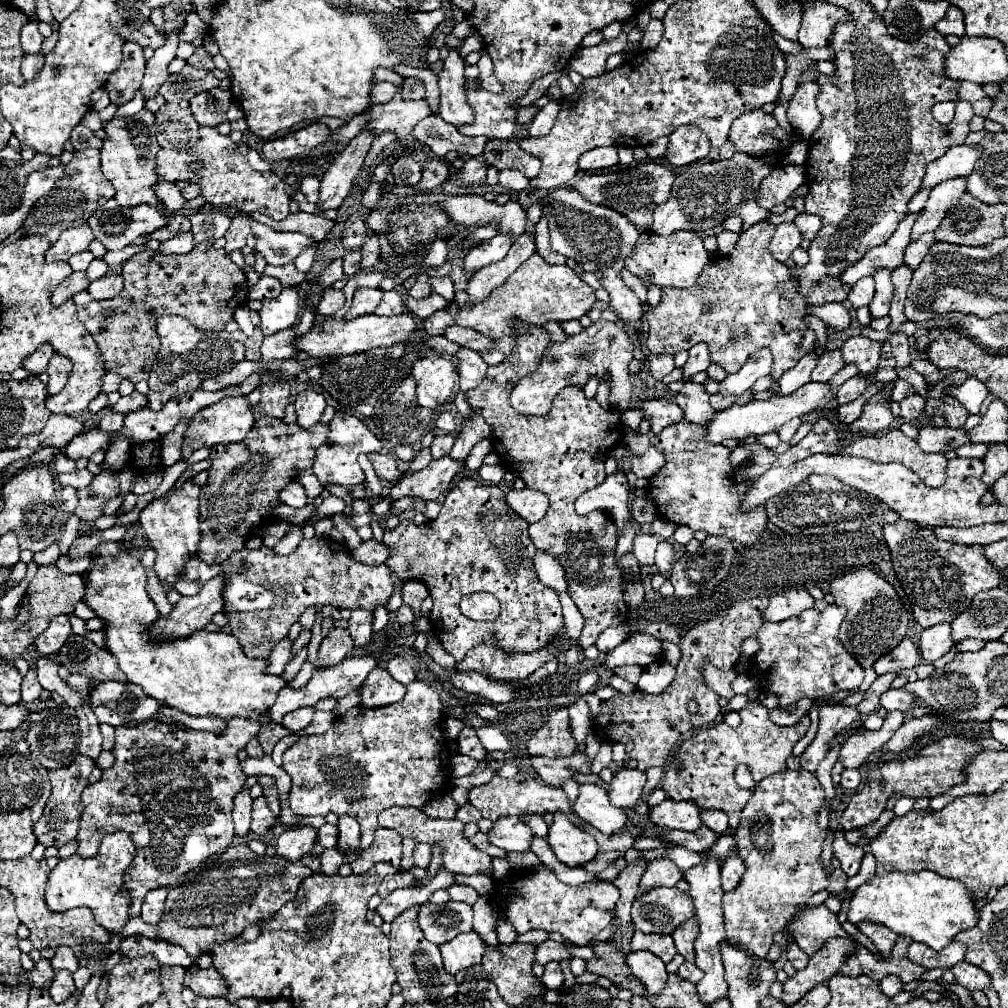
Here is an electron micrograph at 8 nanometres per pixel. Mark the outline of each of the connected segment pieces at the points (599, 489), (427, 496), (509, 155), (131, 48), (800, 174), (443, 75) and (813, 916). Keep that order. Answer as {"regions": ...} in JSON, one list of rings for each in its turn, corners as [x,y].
{"regions":[[[[614,472],[606,476],[606,480],[584,492],[576,500],[576,512],[578,514],[588,514],[592,510],[610,510],[612,518],[618,526],[618,546],[616,546],[616,556],[630,552],[632,550],[632,540],[634,540],[634,528],[630,522],[630,510],[628,510],[628,498],[630,498],[630,488],[624,472]]],[[[442,456],[432,460],[420,472],[404,476],[390,490],[390,500],[404,496],[418,496],[424,500],[436,500],[448,492],[452,478],[464,468],[462,460],[452,460],[450,456]]],[[[496,138],[488,140],[484,144],[484,158],[496,170],[506,170],[506,168],[520,170],[526,178],[534,178],[542,168],[540,158],[528,156],[518,146],[518,142],[510,142],[510,140],[496,140]]],[[[126,42],[122,48],[122,64],[106,82],[106,92],[110,94],[110,102],[116,106],[126,104],[134,98],[140,88],[144,76],[146,60],[142,56],[142,48],[138,44]]],[[[796,164],[776,166],[774,172],[770,172],[768,178],[760,186],[758,206],[770,210],[778,204],[784,204],[790,198],[792,190],[796,190],[804,182],[806,182],[804,166],[796,166]]],[[[452,48],[450,56],[444,60],[444,68],[438,74],[438,84],[440,84],[440,118],[454,126],[470,124],[474,120],[474,116],[472,116],[472,108],[466,102],[466,94],[464,94],[464,86],[462,86],[464,84],[464,60],[458,56],[456,48]]],[[[824,904],[796,908],[796,914],[788,920],[786,930],[790,932],[790,938],[810,956],[826,940],[834,936],[846,936],[836,920],[836,914],[832,914]]]]}

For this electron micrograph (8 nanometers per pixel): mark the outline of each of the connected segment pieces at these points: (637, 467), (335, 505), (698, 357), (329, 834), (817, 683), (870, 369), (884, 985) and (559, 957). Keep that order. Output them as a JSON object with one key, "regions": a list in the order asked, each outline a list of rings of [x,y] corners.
{"regions":[[[[654,444],[640,456],[634,456],[632,454],[632,472],[638,476],[638,478],[652,478],[662,466],[664,466],[664,452],[660,452]]],[[[330,496],[330,498],[324,498],[324,502],[318,506],[318,518],[326,516],[326,514],[340,514],[344,510],[346,502],[336,498],[336,496]]],[[[704,342],[694,344],[688,350],[688,354],[690,354],[690,358],[684,364],[684,380],[690,380],[690,376],[694,376],[696,372],[704,372],[712,362],[710,352],[708,352],[708,344],[704,344]]],[[[324,824],[320,830],[318,830],[318,842],[322,844],[322,848],[332,848],[338,840],[338,828],[336,826],[330,826],[330,824]]],[[[830,604],[822,612],[812,608],[812,610],[800,612],[798,616],[792,616],[784,622],[764,622],[762,624],[762,628],[756,634],[756,638],[760,640],[760,652],[754,656],[758,670],[764,674],[764,676],[760,676],[758,682],[766,692],[778,694],[782,706],[798,702],[802,696],[810,696],[810,698],[818,700],[818,698],[828,696],[838,690],[856,690],[862,684],[864,670],[860,668],[858,660],[852,654],[848,654],[846,648],[838,640],[838,626],[844,620],[844,614],[846,614],[844,608]]],[[[852,336],[840,346],[842,360],[846,366],[856,364],[858,376],[862,376],[862,378],[874,376],[878,370],[880,346],[882,346],[882,342],[874,342],[864,336]]],[[[890,976],[890,978],[882,978],[880,980],[880,990],[886,994],[886,996],[896,996],[896,994],[900,994],[902,992],[902,980],[898,980],[896,976]]],[[[546,940],[538,946],[536,950],[536,964],[546,964],[546,962],[562,962],[562,960],[570,960],[572,958],[572,944],[566,942],[554,942],[554,940]]]]}

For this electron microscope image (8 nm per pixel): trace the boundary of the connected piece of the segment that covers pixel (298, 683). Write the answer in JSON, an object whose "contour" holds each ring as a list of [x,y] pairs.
{"contour":[[[306,660],[304,662],[304,666],[300,668],[300,672],[296,674],[296,678],[294,680],[290,680],[290,684],[288,684],[288,688],[304,688],[304,684],[308,684],[308,680],[312,678],[312,674],[316,672],[316,666],[310,662],[310,660]]]}

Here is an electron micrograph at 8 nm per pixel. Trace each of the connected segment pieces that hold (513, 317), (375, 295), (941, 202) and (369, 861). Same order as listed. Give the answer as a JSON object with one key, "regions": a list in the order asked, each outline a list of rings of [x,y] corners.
{"regions":[[[[454,246],[448,254],[448,258],[454,260],[454,268],[450,272],[452,280],[456,282],[456,300],[460,302],[460,312],[456,316],[458,326],[468,326],[478,330],[484,336],[490,336],[496,340],[496,348],[490,352],[482,352],[482,358],[486,364],[500,364],[512,354],[512,348],[516,346],[516,324],[530,324],[544,328],[546,322],[568,322],[578,320],[584,316],[596,302],[594,290],[574,274],[570,266],[550,266],[546,264],[538,254],[528,258],[500,288],[496,288],[484,302],[478,306],[466,306],[466,282],[472,274],[462,270],[462,258],[466,250],[460,250],[460,246]]],[[[358,288],[352,296],[350,308],[344,314],[344,318],[352,320],[352,318],[362,316],[362,314],[372,314],[376,310],[376,306],[380,304],[380,300],[382,300],[380,288]]],[[[968,176],[952,178],[946,182],[940,182],[936,188],[932,188],[932,194],[930,194],[926,206],[912,228],[912,240],[920,238],[924,232],[932,232],[940,226],[940,220],[946,216],[948,208],[952,208],[952,204],[966,192],[966,184],[968,184],[966,180],[968,180]]],[[[378,828],[374,834],[374,842],[362,852],[362,856],[352,860],[350,866],[354,874],[364,874],[378,862],[388,862],[394,868],[400,868],[400,858],[402,858],[400,834],[388,828]]]]}

